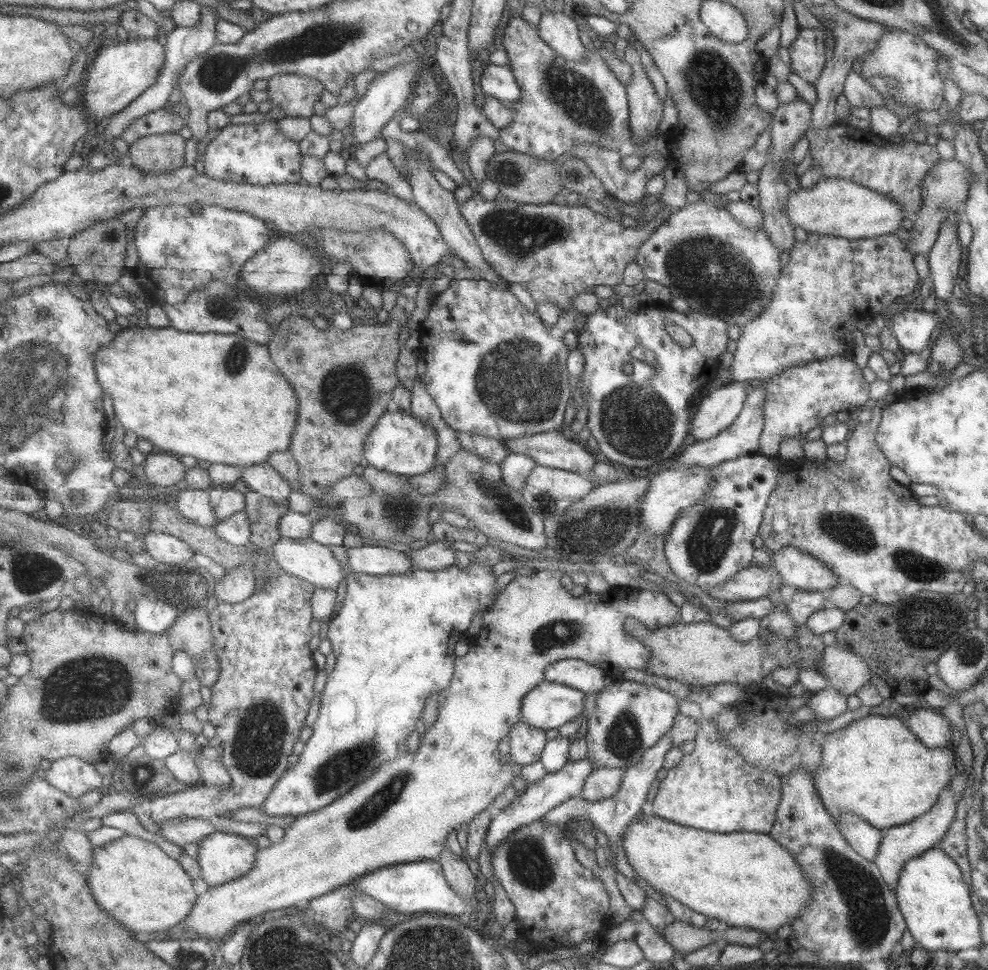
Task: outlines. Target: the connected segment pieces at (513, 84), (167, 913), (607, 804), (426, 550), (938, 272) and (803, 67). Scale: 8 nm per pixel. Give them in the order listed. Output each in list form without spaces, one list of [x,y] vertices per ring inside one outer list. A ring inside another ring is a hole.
[[[487,64],[479,84],[486,95],[498,98],[504,103],[521,100],[521,86],[509,64],[503,66]]]
[[[128,835],[112,838],[93,850],[93,864],[86,871],[93,895],[101,907],[131,932],[160,936],[183,924],[197,904],[194,878],[179,860],[159,844]]]
[[[667,732],[663,734],[652,747],[644,751],[639,763],[626,768],[621,778],[620,786],[615,794],[605,799],[596,800],[595,802],[589,802],[589,800],[582,797],[571,798],[567,802],[557,805],[551,812],[547,812],[547,814],[541,818],[541,821],[563,826],[567,824],[569,820],[573,820],[573,818],[587,820],[589,824],[593,824],[594,828],[604,832],[607,838],[607,845],[609,846],[609,854],[615,856],[616,840],[619,839],[619,835],[624,832],[633,818],[641,811],[643,803],[649,793],[648,789],[651,787],[653,780],[656,780],[656,772],[663,766],[665,753],[671,747],[671,738],[669,738],[669,732]]]
[[[431,540],[426,547],[409,550],[408,553],[417,569],[445,570],[455,564],[457,550],[453,548],[452,543],[453,541]]]
[[[957,212],[945,215],[934,246],[926,256],[929,276],[933,283],[933,294],[936,300],[943,303],[951,297],[951,290],[961,264],[961,246],[957,240],[957,227]]]
[[[799,28],[796,39],[787,46],[789,68],[809,84],[815,84],[825,64],[824,34],[819,29]]]

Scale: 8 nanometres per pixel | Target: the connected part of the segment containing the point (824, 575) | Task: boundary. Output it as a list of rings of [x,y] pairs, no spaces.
[[[786,546],[770,553],[771,566],[782,585],[806,591],[819,591],[840,584],[837,575],[821,561],[797,548]]]

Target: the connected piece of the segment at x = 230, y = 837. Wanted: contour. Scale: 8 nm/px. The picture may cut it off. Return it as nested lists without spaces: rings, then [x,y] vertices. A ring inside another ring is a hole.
[[[213,832],[197,844],[197,861],[209,886],[222,885],[253,870],[257,862],[257,845],[235,833]]]

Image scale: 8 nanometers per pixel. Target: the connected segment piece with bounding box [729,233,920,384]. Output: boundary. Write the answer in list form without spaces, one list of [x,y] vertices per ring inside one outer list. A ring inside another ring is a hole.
[[[807,233],[804,242],[796,241],[791,248],[789,261],[777,277],[769,303],[764,305],[759,316],[739,330],[729,366],[729,383],[757,384],[781,374],[787,367],[843,355],[851,348],[846,342],[852,340],[856,319],[881,314],[881,309],[891,306],[895,298],[915,294],[919,284],[913,255],[905,251],[902,240],[895,234],[848,240]]]

